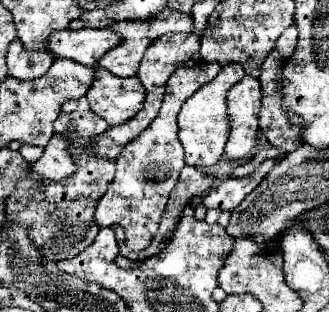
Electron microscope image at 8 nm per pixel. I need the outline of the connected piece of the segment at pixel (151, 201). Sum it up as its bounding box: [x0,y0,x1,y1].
[95,62,222,250]

